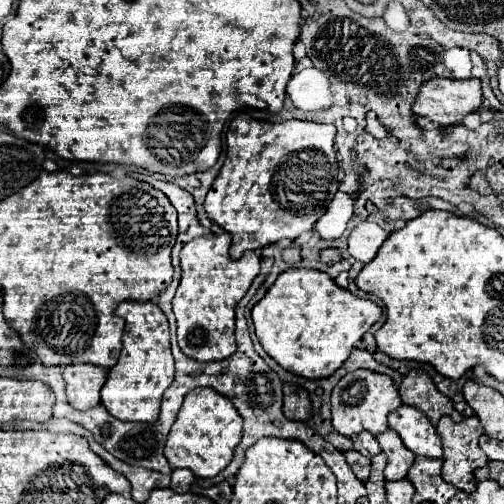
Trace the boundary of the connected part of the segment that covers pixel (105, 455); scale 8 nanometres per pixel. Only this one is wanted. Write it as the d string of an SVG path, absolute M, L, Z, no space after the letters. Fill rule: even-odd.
M91 442L91 450L101 456L113 470L121 472L129 482L131 482L131 498L135 502L145 502L149 498L149 492L153 488L167 488L169 486L169 476L155 472L155 470L147 470L147 468L135 468L129 466L121 460L117 460L115 456L111 456L103 446L99 446L97 442Z

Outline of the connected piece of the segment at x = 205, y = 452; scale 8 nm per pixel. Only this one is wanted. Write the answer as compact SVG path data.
M195 388L185 396L177 420L171 426L165 444L165 458L171 468L187 468L195 476L213 478L231 462L233 450L241 440L241 432L243 418L227 396L215 392L213 388Z

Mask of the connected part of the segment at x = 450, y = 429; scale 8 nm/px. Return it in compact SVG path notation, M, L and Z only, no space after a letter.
M443 416L437 424L437 434L441 436L443 440L443 472L441 476L453 484L455 488L463 490L463 492L475 492L477 488L477 482L475 482L475 476L473 472L481 466L485 466L489 460L487 456L483 454L483 450L479 450L479 436L483 434L483 426L479 422L477 416L469 416L469 418L463 418L461 422L453 422L449 416Z

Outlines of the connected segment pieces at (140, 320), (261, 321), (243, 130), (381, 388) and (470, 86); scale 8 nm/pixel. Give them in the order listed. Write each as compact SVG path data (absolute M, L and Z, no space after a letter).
M125 300L117 306L117 314L125 318L123 348L117 364L109 368L107 382L101 390L101 404L117 420L153 422L159 416L161 396L173 382L173 356L169 346L169 322L155 302Z
M289 268L253 306L255 334L265 352L285 370L303 378L331 376L351 354L355 342L379 320L381 306L355 298L321 270Z
M239 112L229 122L229 130L225 134L227 156L205 198L205 212L211 222L219 224L231 234L231 258L239 258L245 250L257 250L267 244L279 242L281 238L295 240L315 226L339 188L339 160L333 148L333 138L335 126L309 120L265 122L251 118L247 112Z
M353 370L345 374L331 392L333 428L349 438L355 438L363 430L369 430L371 434L379 436L387 430L387 414L399 406L401 398L397 394L397 386L393 386L393 380L387 374L371 370Z
M433 78L419 90L413 112L437 122L439 126L455 126L481 106L483 94L479 78Z

